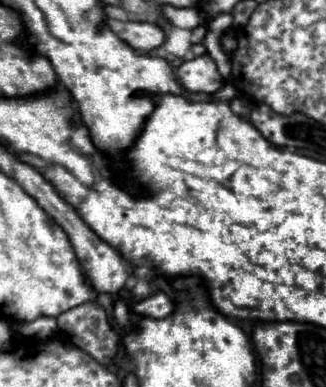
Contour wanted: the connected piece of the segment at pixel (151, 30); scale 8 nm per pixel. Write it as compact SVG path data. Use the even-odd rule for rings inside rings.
M107 19L107 25L121 41L125 41L137 53L147 53L163 43L163 31L153 23Z

